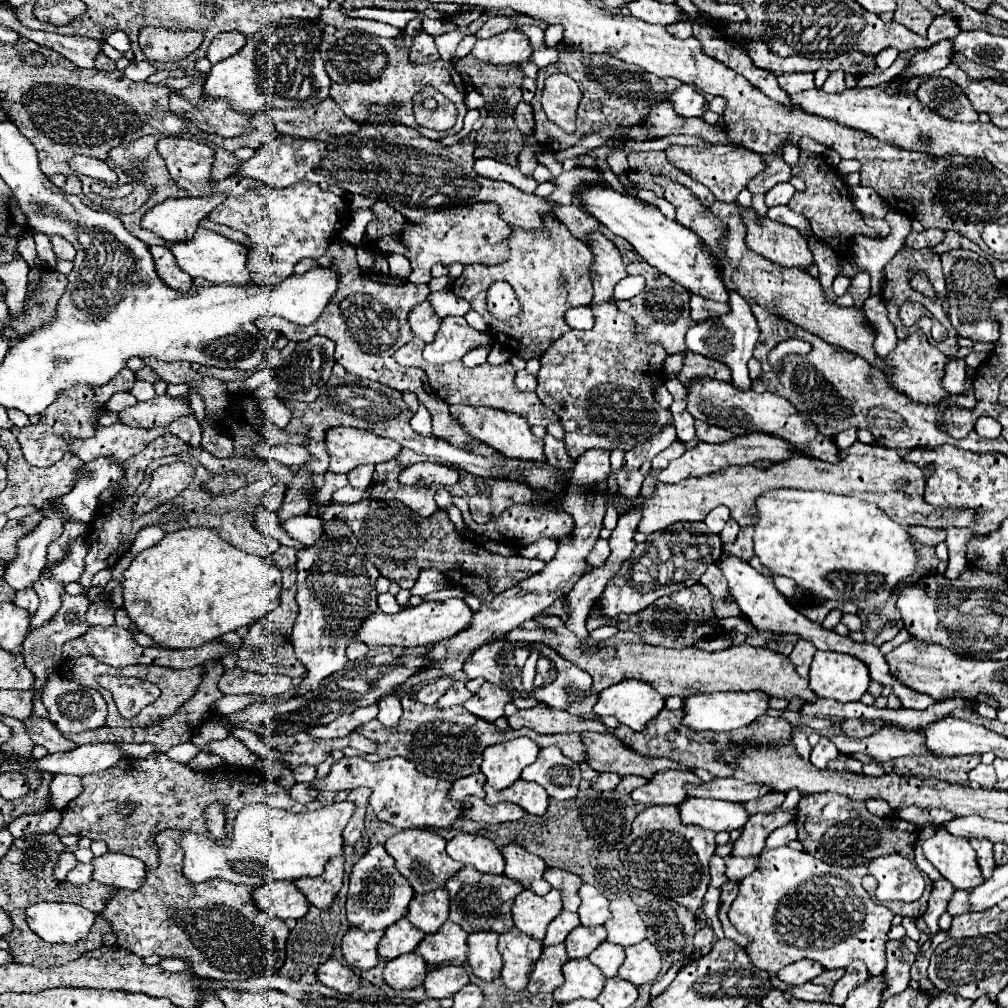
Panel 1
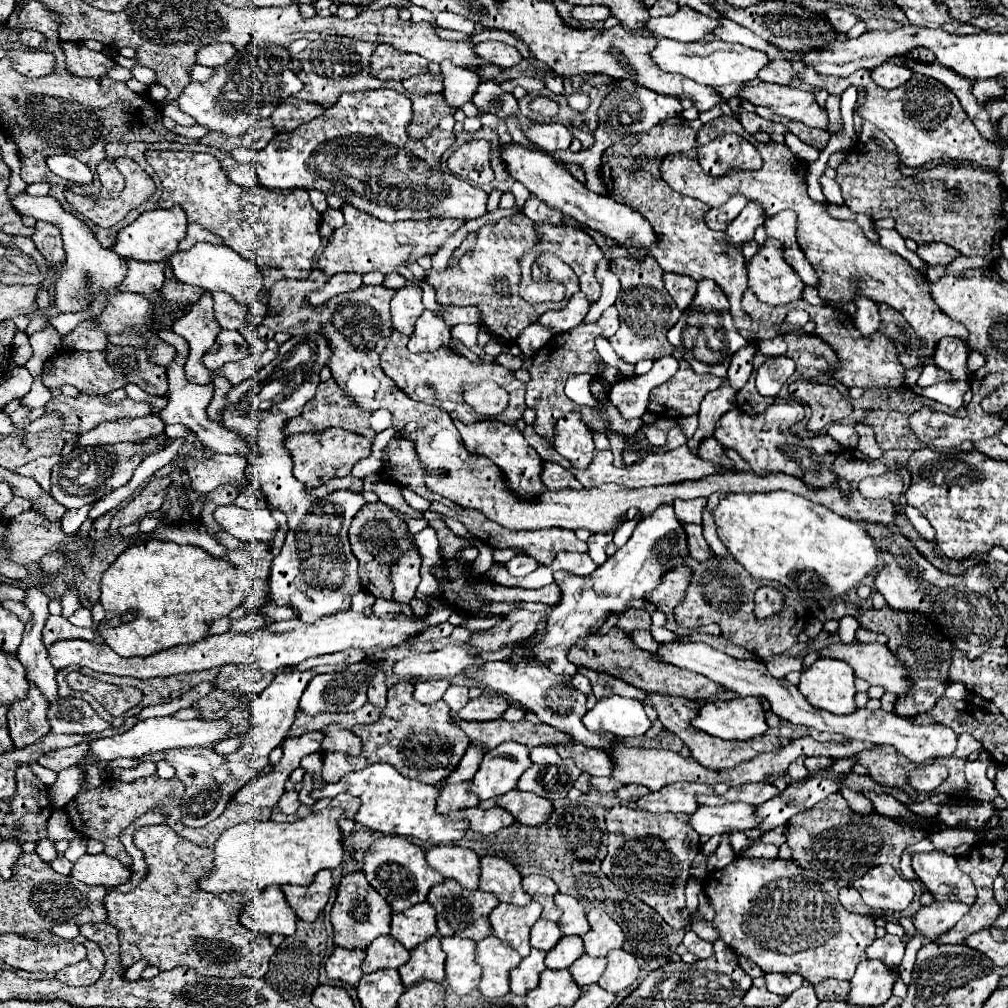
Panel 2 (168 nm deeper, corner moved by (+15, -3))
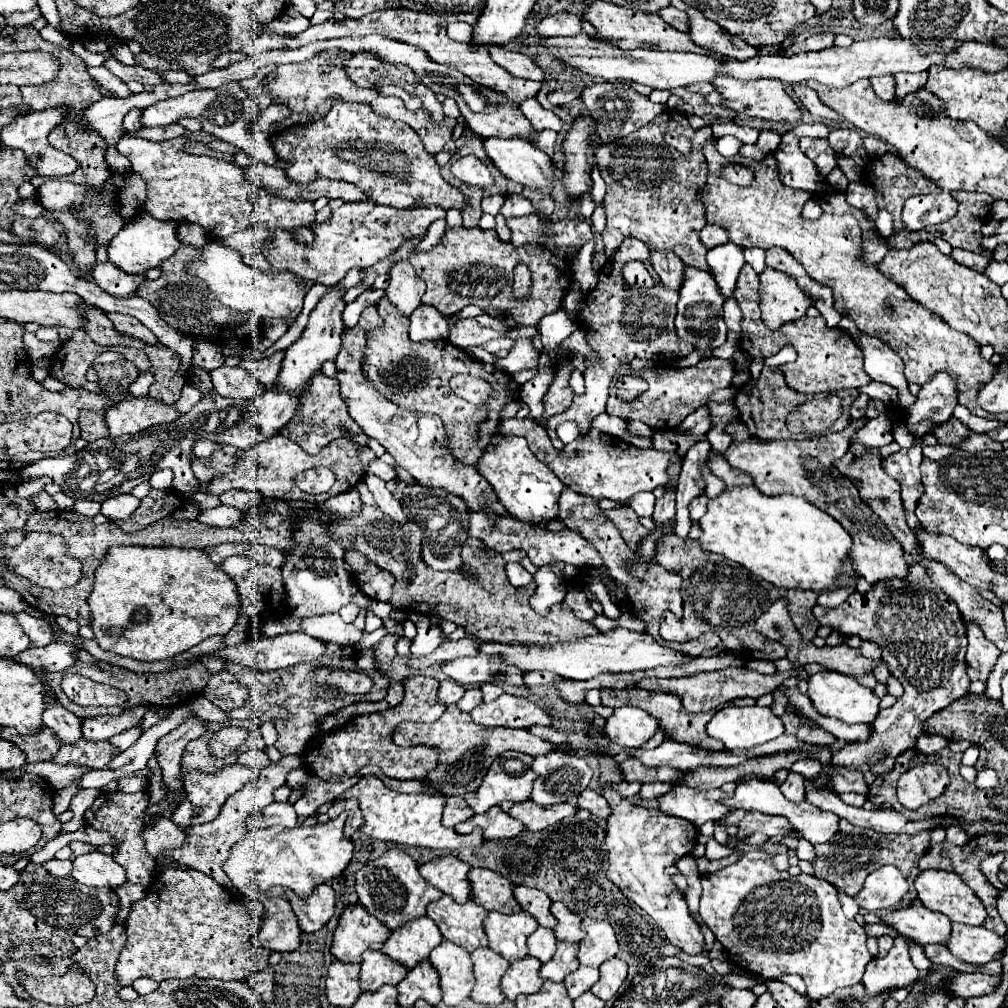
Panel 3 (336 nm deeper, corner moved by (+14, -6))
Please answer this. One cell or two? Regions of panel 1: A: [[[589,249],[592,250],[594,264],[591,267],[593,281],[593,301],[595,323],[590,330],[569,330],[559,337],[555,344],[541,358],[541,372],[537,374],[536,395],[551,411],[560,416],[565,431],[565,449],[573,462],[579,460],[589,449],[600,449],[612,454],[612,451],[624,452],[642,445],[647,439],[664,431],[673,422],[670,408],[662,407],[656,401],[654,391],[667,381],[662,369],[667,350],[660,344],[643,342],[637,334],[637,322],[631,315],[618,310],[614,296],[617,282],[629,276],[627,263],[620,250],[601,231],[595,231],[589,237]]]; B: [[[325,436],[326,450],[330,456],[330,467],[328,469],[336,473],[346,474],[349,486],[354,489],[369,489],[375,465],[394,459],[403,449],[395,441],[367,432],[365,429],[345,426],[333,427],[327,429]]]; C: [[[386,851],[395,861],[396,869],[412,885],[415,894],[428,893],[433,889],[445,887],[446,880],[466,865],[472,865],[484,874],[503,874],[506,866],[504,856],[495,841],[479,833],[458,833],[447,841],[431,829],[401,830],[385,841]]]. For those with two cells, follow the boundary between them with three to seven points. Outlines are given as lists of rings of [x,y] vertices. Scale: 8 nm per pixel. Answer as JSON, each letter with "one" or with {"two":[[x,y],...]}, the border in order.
{"A":"one","B":{"two":[[374,466],[372,464],[362,464],[344,473]]},"C":{"two":[[447,842],[445,850],[464,865]]}}

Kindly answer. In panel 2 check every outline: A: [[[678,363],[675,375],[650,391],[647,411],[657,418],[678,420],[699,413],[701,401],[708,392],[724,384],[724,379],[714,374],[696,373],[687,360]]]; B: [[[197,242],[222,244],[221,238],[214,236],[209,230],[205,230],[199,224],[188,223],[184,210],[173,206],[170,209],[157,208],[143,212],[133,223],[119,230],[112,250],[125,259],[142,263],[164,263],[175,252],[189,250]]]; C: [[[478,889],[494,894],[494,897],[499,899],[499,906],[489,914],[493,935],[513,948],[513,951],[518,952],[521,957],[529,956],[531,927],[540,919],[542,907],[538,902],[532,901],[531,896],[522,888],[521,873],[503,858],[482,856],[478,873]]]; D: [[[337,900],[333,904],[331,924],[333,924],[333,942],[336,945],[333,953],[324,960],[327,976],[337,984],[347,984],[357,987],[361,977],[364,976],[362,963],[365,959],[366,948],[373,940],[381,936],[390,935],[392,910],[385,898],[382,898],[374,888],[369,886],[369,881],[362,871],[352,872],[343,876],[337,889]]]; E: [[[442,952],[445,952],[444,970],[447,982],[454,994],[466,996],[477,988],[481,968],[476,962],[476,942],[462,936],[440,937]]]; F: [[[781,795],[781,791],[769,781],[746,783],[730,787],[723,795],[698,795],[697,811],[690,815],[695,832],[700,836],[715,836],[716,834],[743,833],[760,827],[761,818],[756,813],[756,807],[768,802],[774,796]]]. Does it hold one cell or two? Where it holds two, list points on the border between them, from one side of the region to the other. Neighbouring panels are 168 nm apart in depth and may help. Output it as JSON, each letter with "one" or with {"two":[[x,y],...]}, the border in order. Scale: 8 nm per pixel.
{"A":"one","B":{"two":[[188,223],[184,236],[177,244],[178,250]]},"C":{"two":[[532,901],[524,905],[500,903]]},"D":{"two":[[336,947],[342,946],[350,950],[361,949],[363,951]]},"E":"one","F":{"two":[[700,805],[740,801],[750,803],[755,807]]}}

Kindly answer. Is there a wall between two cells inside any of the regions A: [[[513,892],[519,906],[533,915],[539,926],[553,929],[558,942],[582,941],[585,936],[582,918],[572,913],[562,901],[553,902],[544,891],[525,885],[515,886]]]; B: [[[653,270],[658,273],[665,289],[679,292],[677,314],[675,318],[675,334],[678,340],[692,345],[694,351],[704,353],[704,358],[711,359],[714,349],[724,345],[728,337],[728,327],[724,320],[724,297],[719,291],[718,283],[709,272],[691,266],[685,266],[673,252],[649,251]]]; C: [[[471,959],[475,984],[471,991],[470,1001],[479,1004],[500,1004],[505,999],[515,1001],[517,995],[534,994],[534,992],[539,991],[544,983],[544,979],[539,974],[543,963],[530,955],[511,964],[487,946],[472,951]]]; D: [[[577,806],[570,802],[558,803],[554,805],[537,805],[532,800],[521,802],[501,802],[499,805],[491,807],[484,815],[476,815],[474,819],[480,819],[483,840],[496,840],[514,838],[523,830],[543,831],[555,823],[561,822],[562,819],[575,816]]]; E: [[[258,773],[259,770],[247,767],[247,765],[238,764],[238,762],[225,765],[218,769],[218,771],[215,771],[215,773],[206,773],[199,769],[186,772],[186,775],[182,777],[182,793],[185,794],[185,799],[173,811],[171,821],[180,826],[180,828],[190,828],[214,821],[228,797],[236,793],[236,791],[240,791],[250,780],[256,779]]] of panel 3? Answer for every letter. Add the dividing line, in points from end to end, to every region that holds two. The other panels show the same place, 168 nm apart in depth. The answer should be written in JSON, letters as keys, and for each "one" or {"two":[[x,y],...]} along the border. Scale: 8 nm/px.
{"A":{"two":[[552,901],[550,911],[556,920],[553,929]]},"B":{"two":[[685,266],[682,271],[682,283],[678,288],[679,291]]},"C":{"two":[[511,964],[500,979],[500,988],[507,998]]},"D":{"two":[[497,806],[520,822],[525,829]]},"E":"one"}

